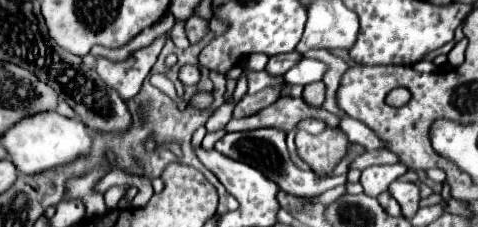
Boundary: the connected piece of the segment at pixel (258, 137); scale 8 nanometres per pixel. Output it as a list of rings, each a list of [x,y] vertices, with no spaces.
[[[259,128],[259,130],[249,130],[249,132],[231,132],[231,134],[225,134],[215,144],[215,150],[221,152],[223,156],[227,156],[227,158],[245,162],[245,164],[261,170],[273,182],[281,184],[281,190],[285,190],[287,194],[293,194],[293,196],[321,194],[321,192],[329,190],[331,184],[345,184],[347,182],[347,174],[321,180],[321,178],[315,176],[313,170],[307,170],[307,172],[299,170],[289,158],[289,152],[287,152],[287,146],[285,146],[285,136],[287,136],[285,130],[281,130],[281,128]]]

